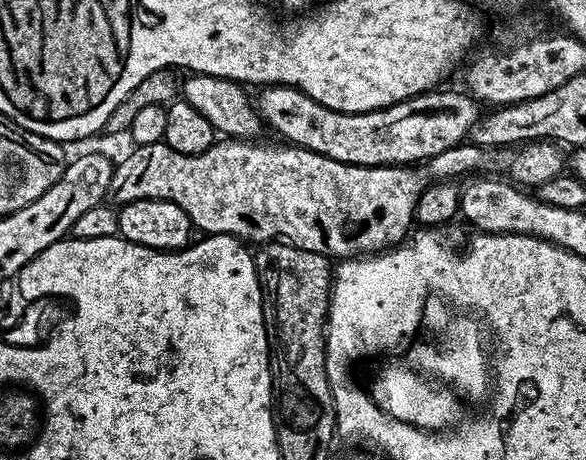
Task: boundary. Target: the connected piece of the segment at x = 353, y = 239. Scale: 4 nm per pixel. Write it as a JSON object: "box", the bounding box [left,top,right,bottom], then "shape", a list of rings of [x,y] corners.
{"box":[108,140,567,260],"shape":[[[217,140],[211,148],[207,148],[207,152],[198,154],[175,152],[175,148],[165,142],[130,149],[130,154],[114,165],[108,201],[120,208],[135,200],[167,200],[171,204],[179,204],[179,208],[187,212],[194,227],[198,231],[205,230],[201,232],[206,235],[231,234],[246,244],[288,240],[292,246],[307,252],[323,254],[333,260],[348,260],[376,254],[389,247],[396,248],[410,237],[415,226],[417,201],[428,186],[442,180],[456,179],[456,174],[472,175],[473,169],[481,172],[484,166],[492,166],[495,172],[497,169],[506,170],[510,174],[508,177],[518,187],[538,188],[545,181],[561,176],[567,166],[566,155],[561,155],[562,147],[555,141],[531,141],[515,149],[462,144],[447,148],[447,152],[439,152],[439,156],[429,159],[427,164],[407,166],[343,164],[339,160],[304,150],[301,146],[282,144],[280,141],[260,142]]]}

